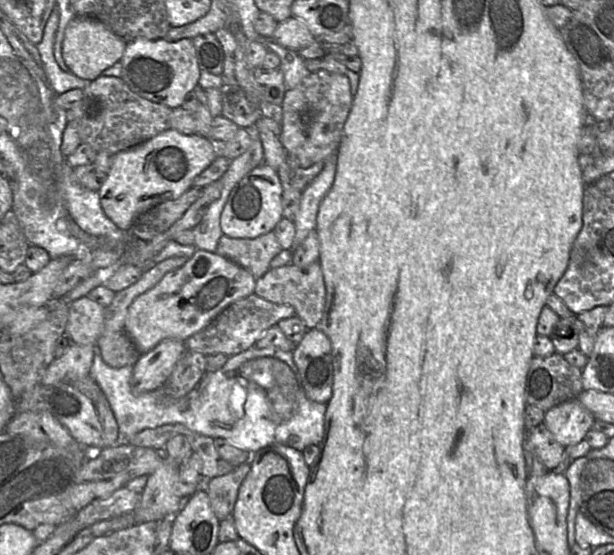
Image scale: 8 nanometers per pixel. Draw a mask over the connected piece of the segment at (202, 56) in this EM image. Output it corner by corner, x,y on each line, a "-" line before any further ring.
214,33
199,34
192,38
200,70
222,75
225,52

